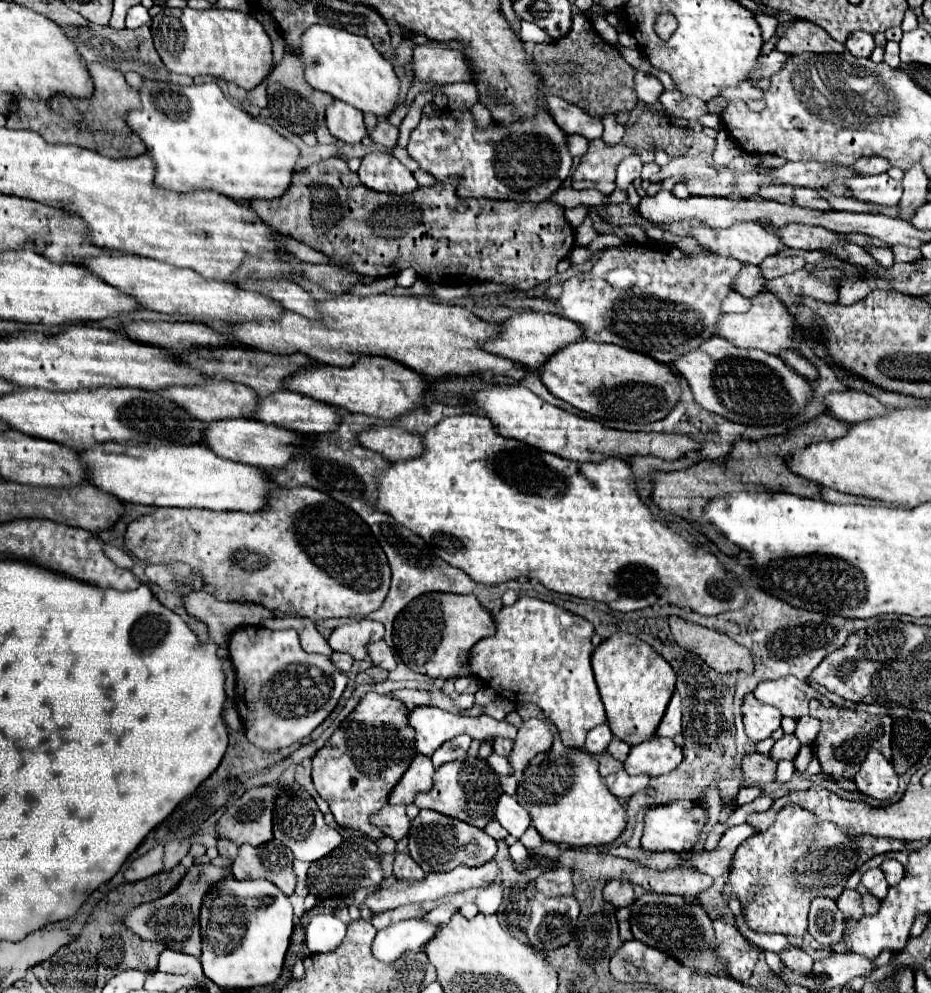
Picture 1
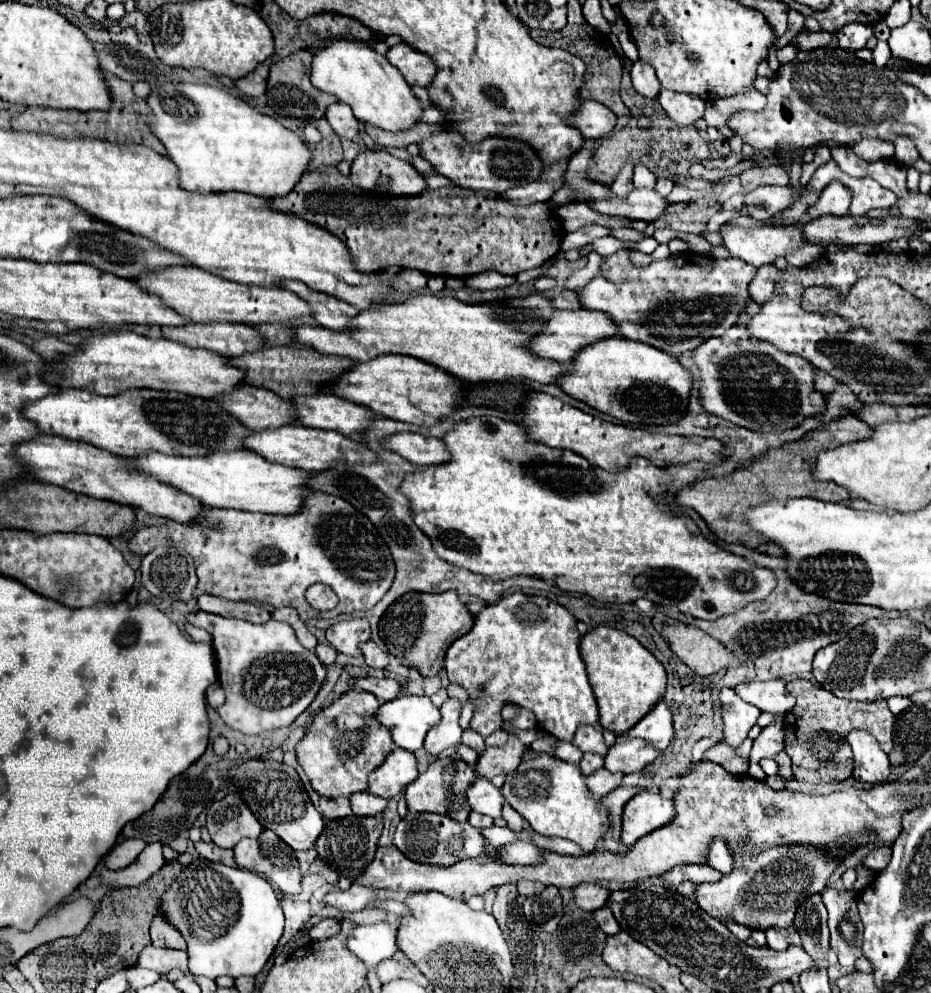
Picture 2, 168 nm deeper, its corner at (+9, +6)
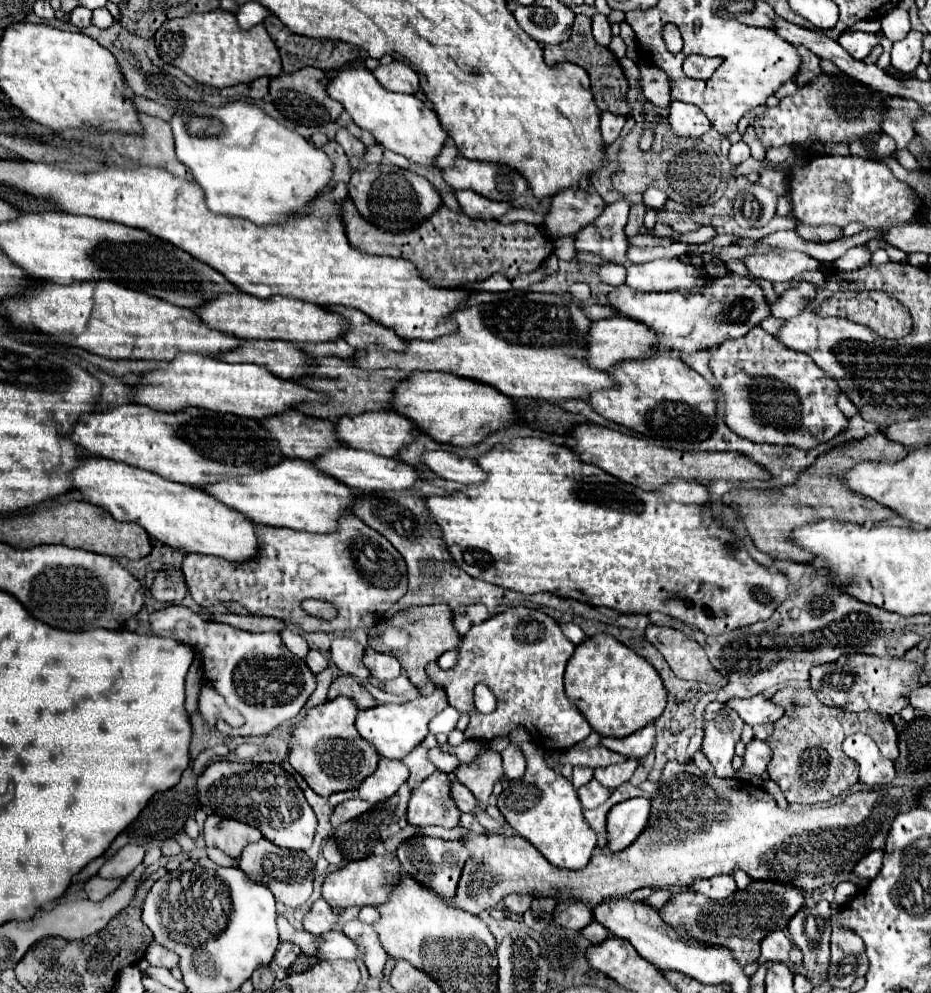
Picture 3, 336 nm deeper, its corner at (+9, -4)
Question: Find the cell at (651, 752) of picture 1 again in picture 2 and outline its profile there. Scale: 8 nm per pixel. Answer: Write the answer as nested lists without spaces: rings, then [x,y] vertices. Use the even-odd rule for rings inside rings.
[[[643,739],[617,741],[605,755],[605,769],[609,769],[611,773],[615,771],[635,773],[651,765],[661,755],[663,751],[659,751],[657,747],[651,747],[651,743]]]

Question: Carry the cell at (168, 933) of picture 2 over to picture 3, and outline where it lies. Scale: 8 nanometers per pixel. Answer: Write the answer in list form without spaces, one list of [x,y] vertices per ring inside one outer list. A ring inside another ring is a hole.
[[[151,943],[145,951],[145,959],[149,961],[149,965],[155,965],[155,967],[177,967],[179,963],[179,955],[161,947],[161,945],[155,945]]]

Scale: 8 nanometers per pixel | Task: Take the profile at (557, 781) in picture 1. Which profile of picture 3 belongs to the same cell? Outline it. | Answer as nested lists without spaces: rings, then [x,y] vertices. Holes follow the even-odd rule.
[[[515,729],[509,739],[515,741],[515,745],[525,753],[527,771],[521,779],[513,779],[503,785],[503,793],[497,799],[499,811],[503,813],[505,821],[537,851],[541,851],[551,865],[561,869],[583,869],[583,865],[589,863],[591,851],[595,849],[597,835],[583,819],[577,791],[573,789],[571,781],[545,765],[543,751],[533,743],[525,729]]]

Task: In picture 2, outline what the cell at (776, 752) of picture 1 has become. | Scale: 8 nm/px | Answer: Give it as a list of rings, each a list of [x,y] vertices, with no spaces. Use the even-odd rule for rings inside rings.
[[[775,723],[769,725],[761,731],[761,735],[753,741],[753,749],[751,749],[751,763],[757,767],[757,763],[763,757],[775,757],[779,751],[783,751],[783,743],[785,743],[785,735],[783,735],[783,725]]]

